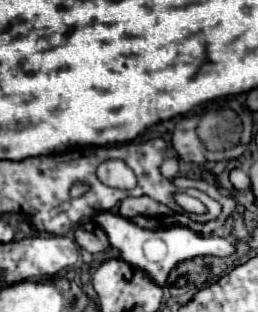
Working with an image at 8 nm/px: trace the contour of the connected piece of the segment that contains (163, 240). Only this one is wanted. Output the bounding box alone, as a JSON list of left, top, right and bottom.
[94,211,234,287]

